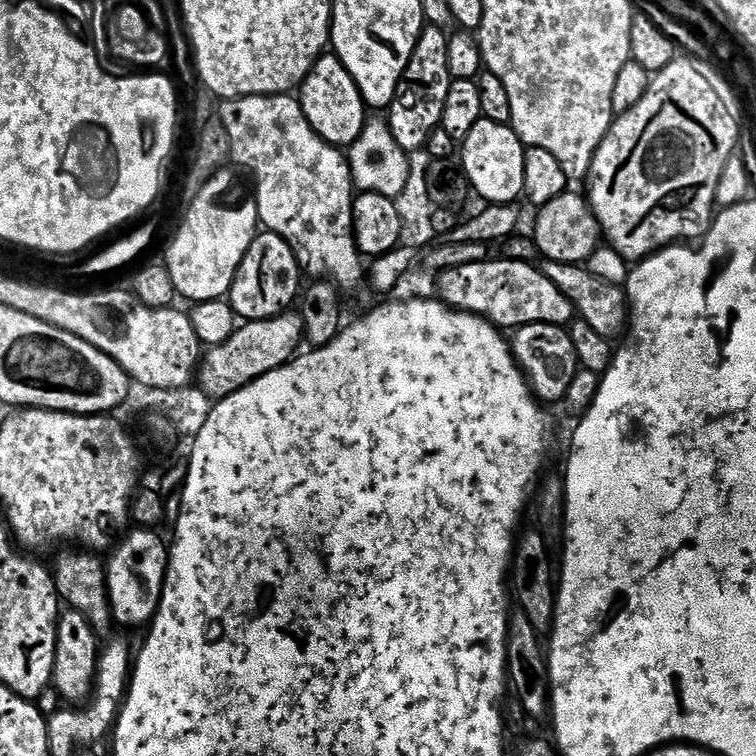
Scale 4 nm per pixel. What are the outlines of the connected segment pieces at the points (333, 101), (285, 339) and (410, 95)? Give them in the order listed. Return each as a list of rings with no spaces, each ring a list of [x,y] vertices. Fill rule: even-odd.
[[[325,54],[317,58],[315,66],[298,89],[298,99],[310,126],[328,144],[350,146],[362,134],[366,123],[366,105],[354,78],[342,66],[335,54]]]
[[[287,310],[271,320],[241,323],[236,332],[226,342],[208,348],[203,353],[198,369],[198,388],[213,401],[242,390],[250,382],[278,370],[297,355],[296,347],[304,340],[304,323],[295,311]]]
[[[425,26],[420,31],[418,42],[414,46],[414,54],[400,80],[398,90],[394,94],[394,102],[386,119],[394,134],[394,142],[402,146],[409,154],[421,151],[427,145],[429,136],[440,127],[442,110],[446,110],[446,94],[450,94],[452,75],[450,62],[446,62],[449,33],[442,28]]]

